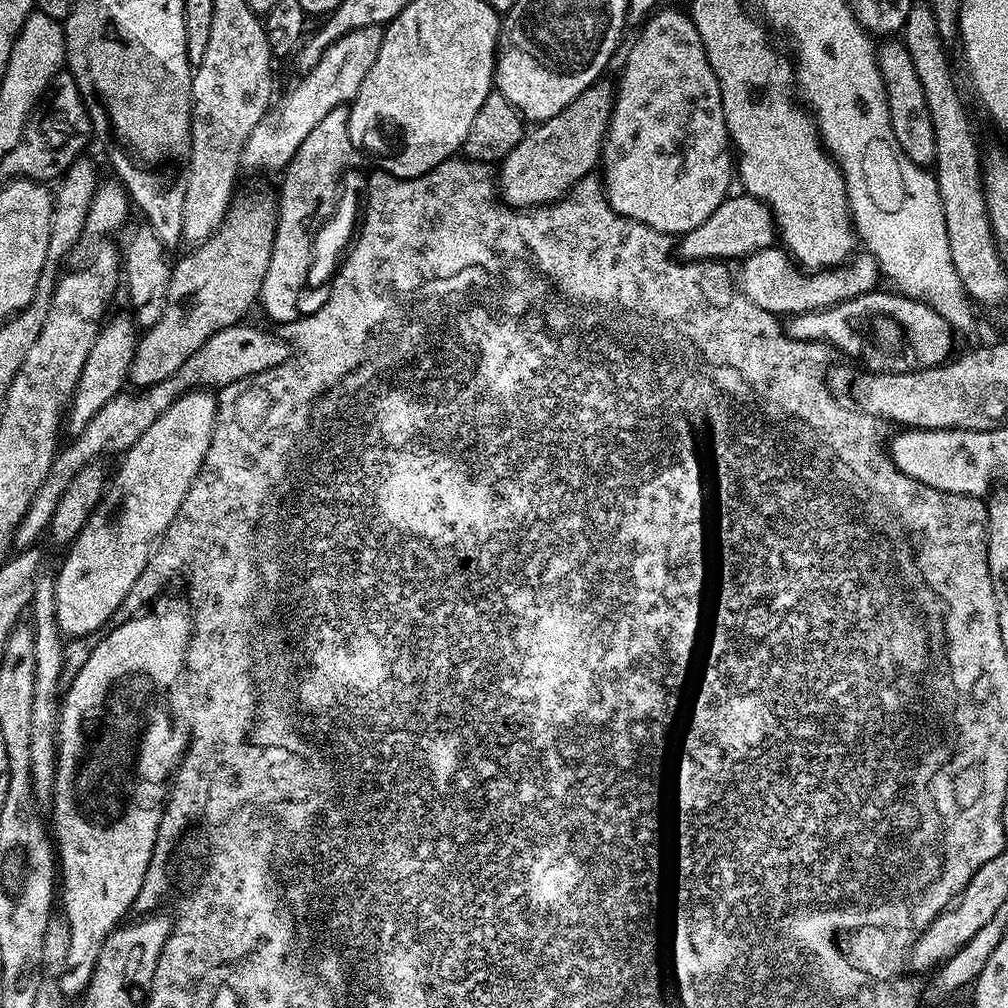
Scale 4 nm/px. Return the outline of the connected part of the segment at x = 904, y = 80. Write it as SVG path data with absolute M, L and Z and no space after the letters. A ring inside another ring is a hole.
M884 38L879 41L876 49L876 61L880 63L884 89L888 95L890 126L894 126L894 138L898 138L898 146L906 150L906 154L914 163L921 166L935 165L934 126L930 122L926 94L922 90L922 82L918 82L918 74L914 70L914 58L910 58L910 50L906 50L903 39Z

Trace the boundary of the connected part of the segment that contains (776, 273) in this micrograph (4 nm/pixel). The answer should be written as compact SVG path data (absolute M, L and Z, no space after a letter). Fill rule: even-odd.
M773 246L751 252L749 256L743 257L740 266L738 287L743 296L750 298L754 306L762 306L762 310L788 316L796 316L799 312L817 312L823 308L832 308L850 298L875 292L879 285L876 283L881 283L882 280L880 263L867 254L853 255L848 263L840 264L836 268L805 270L797 265L783 247Z

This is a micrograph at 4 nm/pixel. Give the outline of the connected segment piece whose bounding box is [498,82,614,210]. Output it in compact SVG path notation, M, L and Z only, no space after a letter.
M597 82L591 84L566 110L554 114L554 118L543 120L541 124L535 125L531 130L525 131L524 136L506 154L498 164L498 196L503 203L510 208L526 209L539 208L542 204L555 204L557 200L563 198L568 191L575 186L580 179L589 175L592 168L601 163L602 145L605 136L608 134L608 123L612 117L612 105L614 103L613 85Z

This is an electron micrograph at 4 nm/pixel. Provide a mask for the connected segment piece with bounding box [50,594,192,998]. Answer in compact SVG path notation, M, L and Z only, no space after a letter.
M161 595L150 610L133 615L125 624L109 627L99 637L101 640L91 645L84 657L84 665L71 677L72 685L64 701L62 696L58 704L56 781L50 805L50 836L58 853L58 904L64 907L62 919L68 925L69 938L58 983L60 991L68 998L79 997L87 988L102 942L106 942L108 935L127 917L124 915L136 901L156 849L156 831L160 828L170 781L188 747L185 733L172 732L168 691L185 671L184 655L188 652L192 620L189 605L181 597L180 601L178 597L168 595Z

